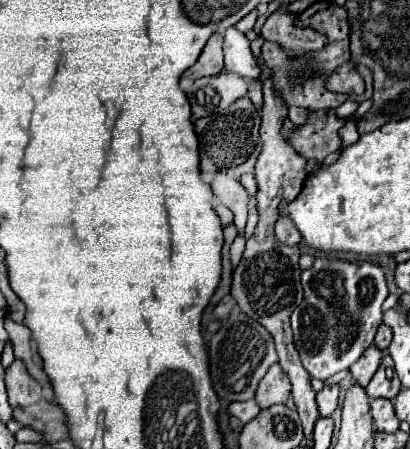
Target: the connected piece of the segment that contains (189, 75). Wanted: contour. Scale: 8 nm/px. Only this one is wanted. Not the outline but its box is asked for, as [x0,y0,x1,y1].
[180,31,222,81]

